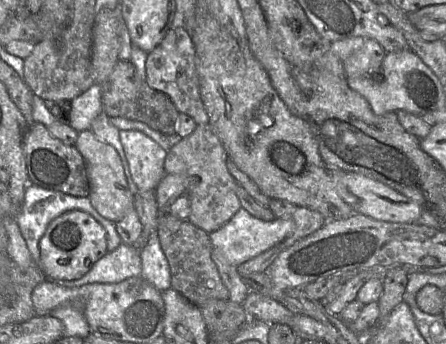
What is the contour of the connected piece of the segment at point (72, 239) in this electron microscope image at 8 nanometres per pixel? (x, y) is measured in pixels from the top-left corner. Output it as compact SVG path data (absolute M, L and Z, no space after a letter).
M68 211L55 218L39 242L40 263L47 279L52 281L77 280L88 273L95 263L107 254L104 227L90 214Z

